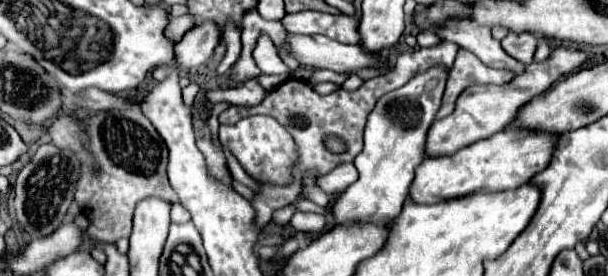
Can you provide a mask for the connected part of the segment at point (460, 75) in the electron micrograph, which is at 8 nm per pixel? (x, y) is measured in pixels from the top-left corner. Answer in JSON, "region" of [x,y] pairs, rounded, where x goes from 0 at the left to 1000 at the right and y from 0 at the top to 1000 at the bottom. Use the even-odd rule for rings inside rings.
{"region":[[[757,174],[750,196],[747,239],[737,254],[737,290],[734,290],[734,326],[727,348],[727,384],[717,413],[717,428],[734,428],[753,362],[753,348],[780,312],[780,304],[832,304],[842,290],[842,261],[836,254],[813,254],[786,217],[776,188]]]}

